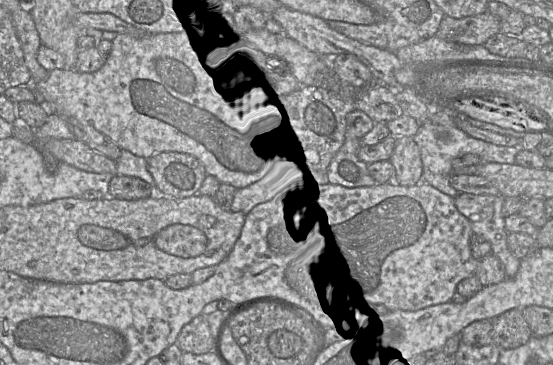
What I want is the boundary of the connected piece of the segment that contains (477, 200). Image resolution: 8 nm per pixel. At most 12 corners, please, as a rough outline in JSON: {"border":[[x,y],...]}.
{"border":[[460,193],[458,211],[491,245],[507,278],[520,260],[507,245],[504,197]]}

